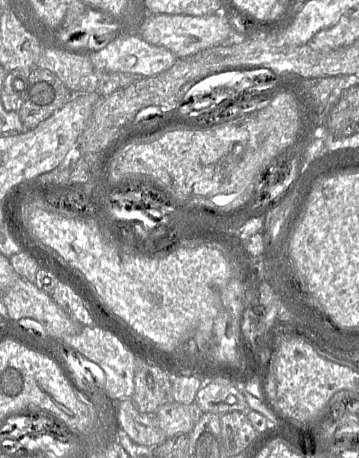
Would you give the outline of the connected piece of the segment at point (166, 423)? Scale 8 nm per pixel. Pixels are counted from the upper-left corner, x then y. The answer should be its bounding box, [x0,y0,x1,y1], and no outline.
[157,402,202,439]

